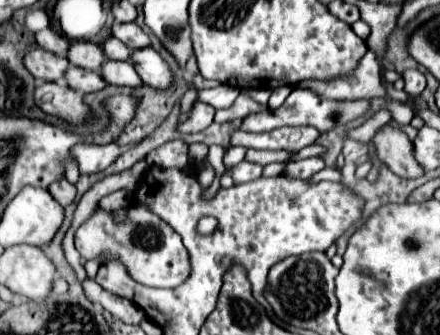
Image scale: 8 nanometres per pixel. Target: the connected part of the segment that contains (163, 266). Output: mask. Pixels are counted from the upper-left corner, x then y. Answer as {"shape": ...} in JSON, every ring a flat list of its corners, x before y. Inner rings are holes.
{"shape":[[129,207,127,221,123,225,115,225,113,217,97,209,93,217,89,217,77,231,75,231,75,247,83,259,99,257,107,253,107,259,121,259,127,267,129,275,149,287,179,287,191,275,191,261,189,253,181,241,181,237,157,215,147,211,145,207]]}

